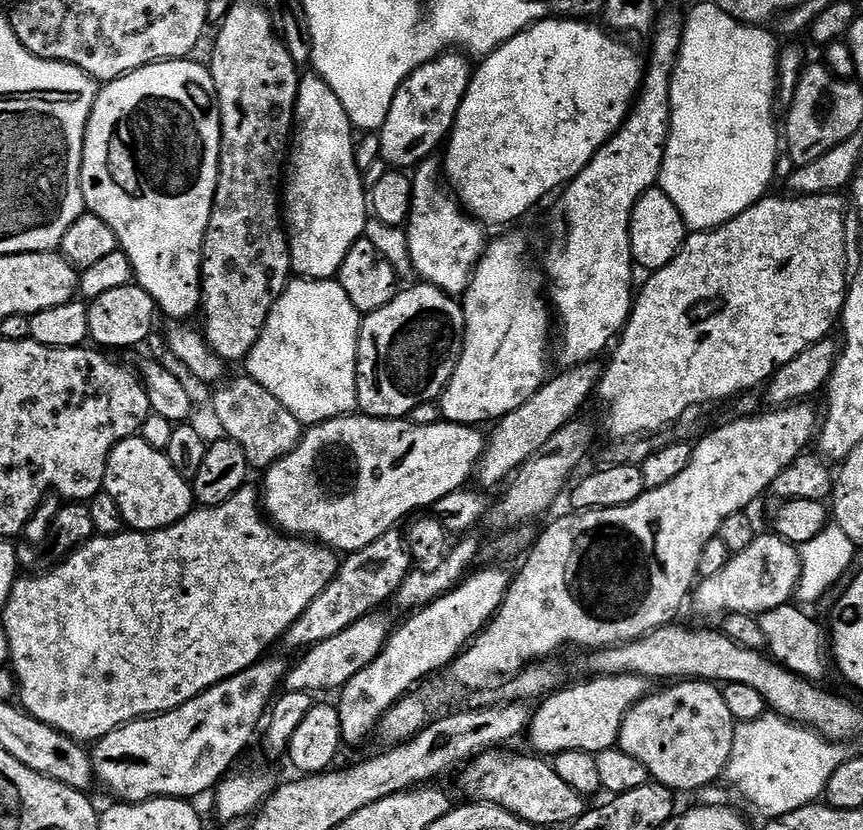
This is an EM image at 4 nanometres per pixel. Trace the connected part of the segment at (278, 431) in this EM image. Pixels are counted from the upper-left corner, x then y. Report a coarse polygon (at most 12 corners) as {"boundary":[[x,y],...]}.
{"boundary":[[241,374],[212,400],[223,435],[267,470],[299,446],[302,425]]}

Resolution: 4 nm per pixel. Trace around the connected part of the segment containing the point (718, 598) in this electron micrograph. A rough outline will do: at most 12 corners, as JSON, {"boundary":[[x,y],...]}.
{"boundary":[[757,535],[695,585],[704,616],[759,614],[789,603],[797,545]]}

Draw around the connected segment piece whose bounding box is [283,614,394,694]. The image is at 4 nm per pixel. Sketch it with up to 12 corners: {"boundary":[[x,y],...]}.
{"boundary":[[363,616],[289,667],[292,694],[343,690],[378,658],[391,618]]}

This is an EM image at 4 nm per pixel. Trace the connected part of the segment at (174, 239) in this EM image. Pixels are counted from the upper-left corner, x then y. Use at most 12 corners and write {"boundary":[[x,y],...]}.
{"boundary":[[162,60],[90,110],[82,198],[135,283],[202,302],[211,71]]}

